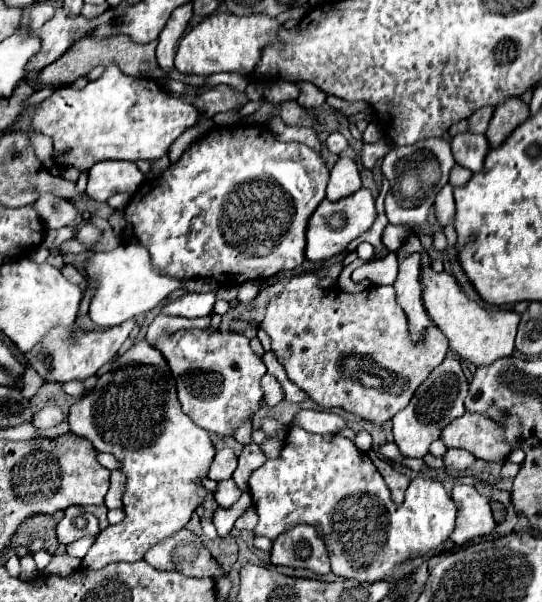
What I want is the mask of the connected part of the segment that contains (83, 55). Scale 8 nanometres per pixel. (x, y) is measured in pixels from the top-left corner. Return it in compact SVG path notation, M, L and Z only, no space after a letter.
M115 35L109 41L105 39L95 39L95 37L83 37L81 41L75 43L75 47L71 47L69 53L65 53L61 59L57 59L55 63L47 65L41 73L39 73L39 83L41 87L63 87L63 85L71 85L75 79L87 75L93 67L97 65L117 65L125 75L131 77L147 77L147 79L155 79L161 81L165 77L163 69L157 65L155 59L155 47L157 41L149 43L149 45L139 45L133 43L127 35Z

